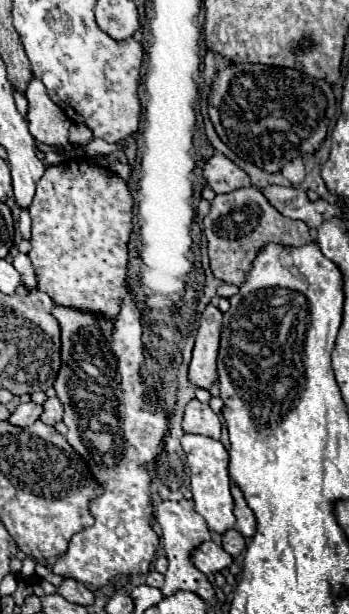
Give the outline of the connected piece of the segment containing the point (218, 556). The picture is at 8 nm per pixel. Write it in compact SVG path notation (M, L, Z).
M207 540L207 542L203 542L199 548L195 548L191 552L191 562L203 574L211 574L211 572L219 572L219 570L227 568L233 560L215 542Z

